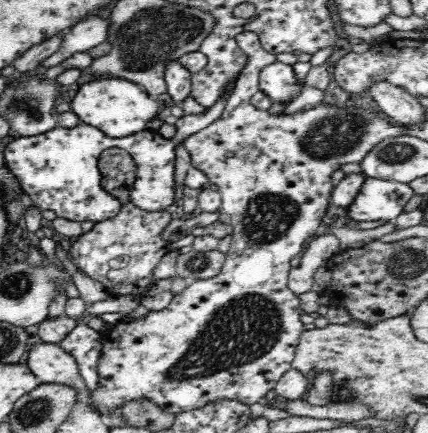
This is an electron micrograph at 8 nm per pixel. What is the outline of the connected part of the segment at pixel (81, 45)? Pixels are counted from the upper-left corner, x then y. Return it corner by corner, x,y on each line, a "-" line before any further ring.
98,16
80,20
74,28
69,29
61,36
58,50
42,62
40,70
56,66
76,52
86,52
106,40
109,19
100,19

